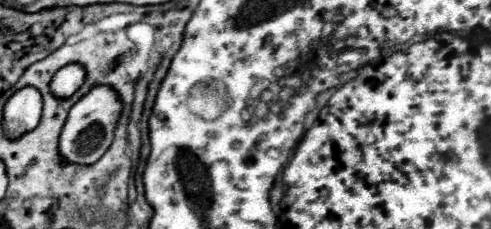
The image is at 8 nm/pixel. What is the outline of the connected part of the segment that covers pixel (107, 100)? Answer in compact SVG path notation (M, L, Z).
M94 85L68 113L60 135L60 153L74 163L96 163L112 145L118 119L122 115L122 99L110 85Z

